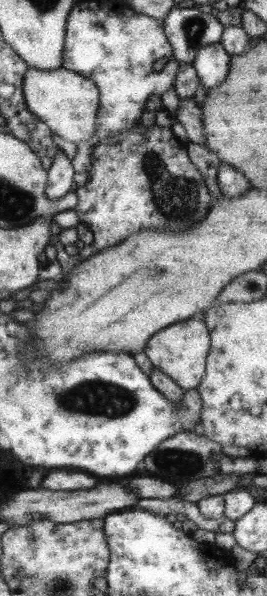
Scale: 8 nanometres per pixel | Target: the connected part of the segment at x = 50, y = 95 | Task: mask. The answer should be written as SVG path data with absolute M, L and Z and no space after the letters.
M29 67L22 82L24 99L28 109L34 112L52 131L76 145L91 141L99 131L99 88L83 74L60 67L41 70Z

